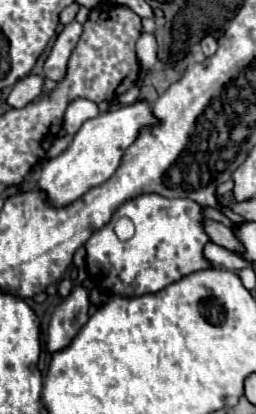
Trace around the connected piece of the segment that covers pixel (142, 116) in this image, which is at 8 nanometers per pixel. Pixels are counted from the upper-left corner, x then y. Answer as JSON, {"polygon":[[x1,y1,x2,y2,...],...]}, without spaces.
{"polygon":[[137,101,127,107,117,107,113,111,101,113,95,119,85,121,83,127,75,133,71,145,61,155,45,161,35,189,45,193,47,203,51,207,71,205,73,201,83,197,91,187,97,187,103,181,107,181,115,173,125,149,137,139,139,129,155,123,157,119,153,117,145,101]]}

